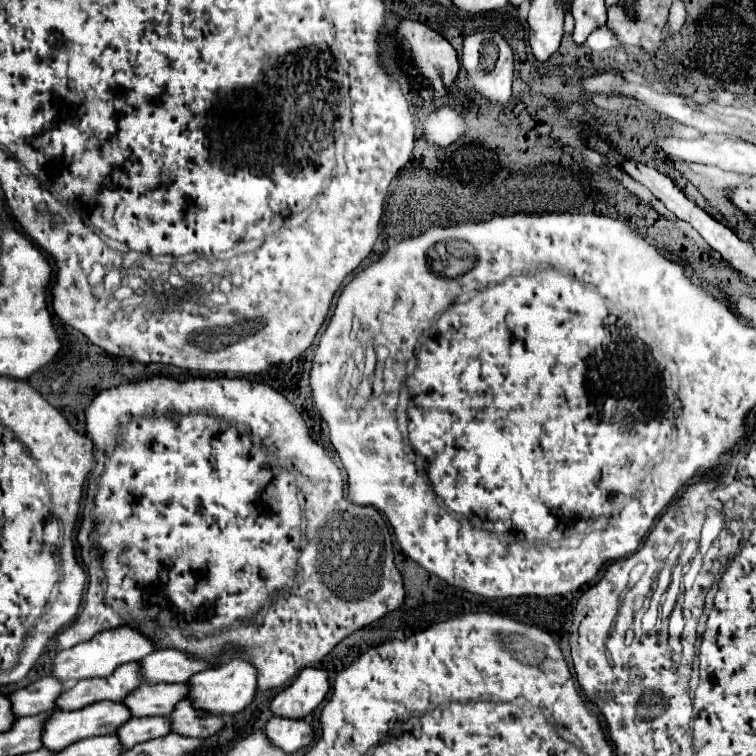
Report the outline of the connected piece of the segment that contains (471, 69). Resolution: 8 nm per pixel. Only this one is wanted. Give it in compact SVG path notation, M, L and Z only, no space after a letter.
M494 30L490 40L484 40L482 34L470 34L464 40L464 54L462 54L462 68L468 74L468 90L482 92L490 100L496 102L506 102L512 94L512 78L514 78L514 52L504 40L504 36Z

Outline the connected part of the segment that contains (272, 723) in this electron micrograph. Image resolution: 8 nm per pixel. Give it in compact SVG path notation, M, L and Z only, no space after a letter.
M272 716L264 730L266 730L266 736L286 754L296 752L314 740L314 728L308 718L290 720L282 716Z

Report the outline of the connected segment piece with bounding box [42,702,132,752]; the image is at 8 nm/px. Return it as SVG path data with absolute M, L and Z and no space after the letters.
M98 702L98 704L90 704L86 708L74 710L74 712L54 712L54 716L50 716L50 720L46 720L46 728L42 734L42 742L44 748L54 748L54 752L64 750L66 746L84 740L84 738L92 738L92 736L104 736L104 734L116 734L116 730L128 722L130 710L126 704L114 704L114 702Z

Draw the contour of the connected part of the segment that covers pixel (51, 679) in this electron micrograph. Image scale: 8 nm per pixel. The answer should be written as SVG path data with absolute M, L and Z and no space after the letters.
M46 676L36 680L34 684L16 690L8 698L12 700L14 714L20 716L34 716L38 712L44 712L54 706L58 696L64 690L64 682L56 680L56 676Z

